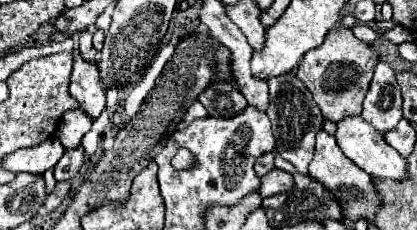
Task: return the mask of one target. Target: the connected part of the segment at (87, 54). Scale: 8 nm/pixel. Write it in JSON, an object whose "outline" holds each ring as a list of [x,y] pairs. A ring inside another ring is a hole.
{"outline":[[[87,30],[79,34],[79,54],[81,54],[83,60],[89,60],[89,62],[93,62],[95,54],[97,54],[93,44],[91,44],[91,38],[93,38],[93,34],[87,32]]]}

